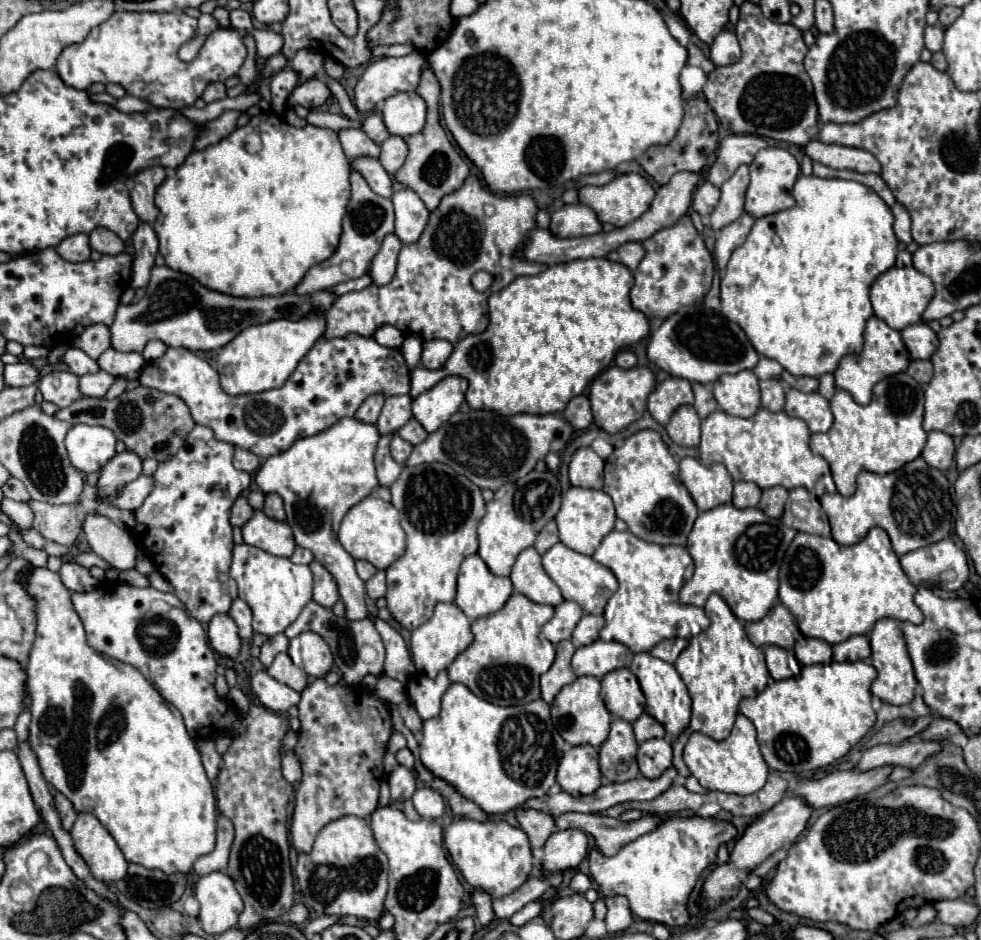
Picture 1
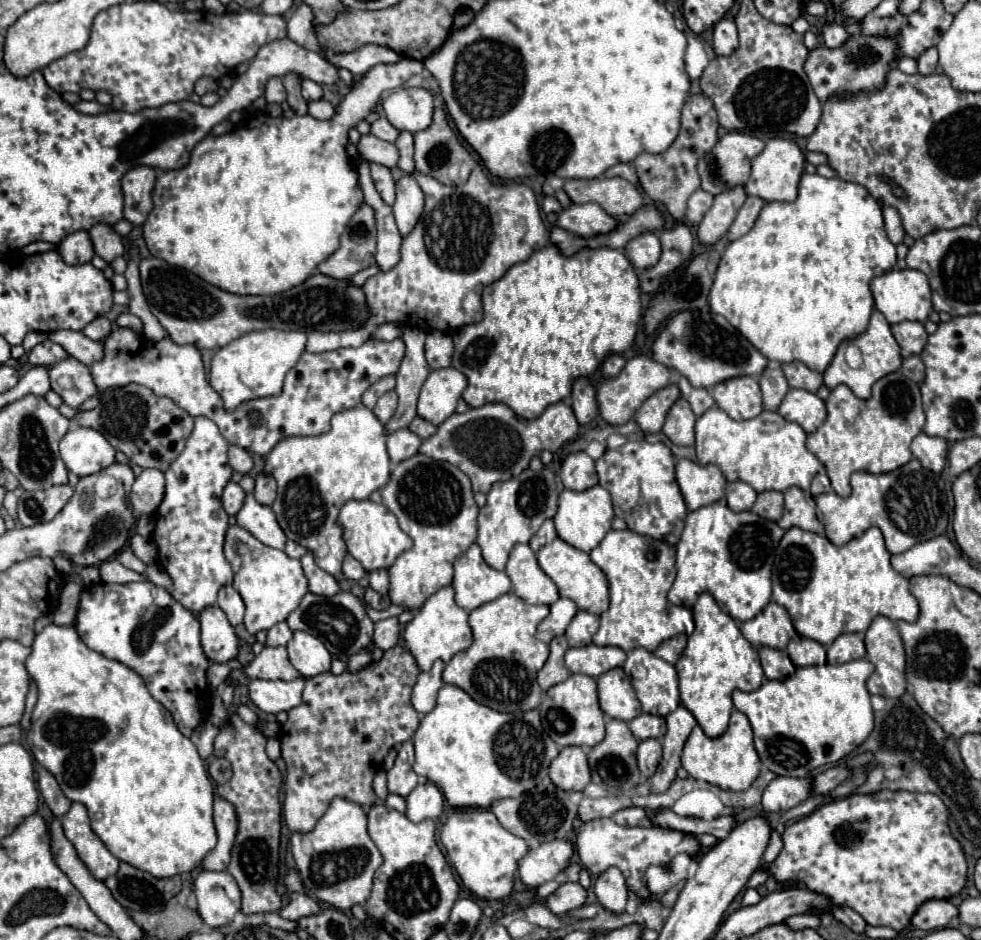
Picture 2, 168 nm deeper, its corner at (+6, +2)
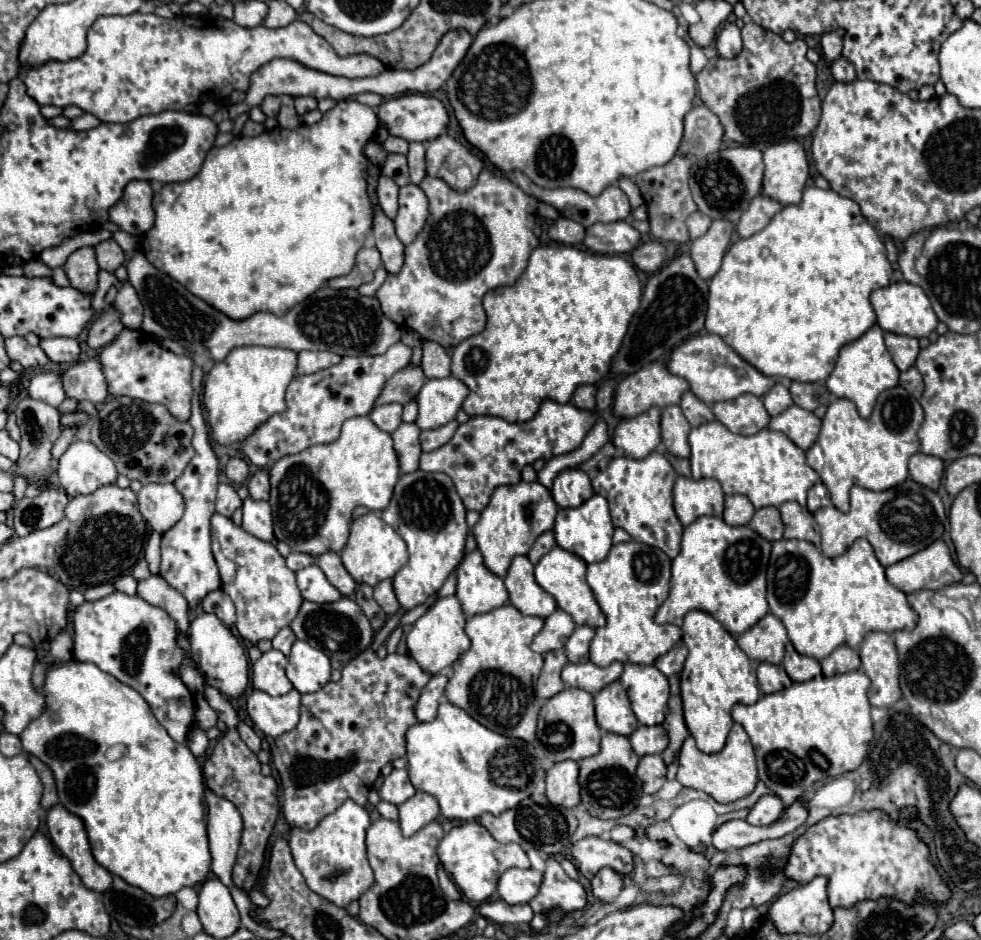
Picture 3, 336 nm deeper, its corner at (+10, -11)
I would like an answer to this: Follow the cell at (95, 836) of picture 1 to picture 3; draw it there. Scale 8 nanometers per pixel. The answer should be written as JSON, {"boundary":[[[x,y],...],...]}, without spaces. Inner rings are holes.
{"boundary":[[[53,806],[47,812],[47,828],[53,844],[71,860],[73,870],[81,876],[83,884],[95,892],[105,892],[113,882],[113,876],[95,862],[83,820],[61,806]]]}

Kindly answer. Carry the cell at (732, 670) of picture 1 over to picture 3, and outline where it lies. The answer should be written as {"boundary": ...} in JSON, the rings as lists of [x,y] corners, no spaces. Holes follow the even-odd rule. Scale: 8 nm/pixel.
{"boundary":[[[693,610],[685,616],[683,642],[689,648],[685,668],[681,672],[679,688],[683,698],[685,724],[691,736],[697,740],[697,748],[705,754],[715,754],[723,748],[727,732],[733,726],[731,708],[733,704],[755,704],[759,698],[757,676],[751,660],[737,648],[733,636],[707,612]]]}

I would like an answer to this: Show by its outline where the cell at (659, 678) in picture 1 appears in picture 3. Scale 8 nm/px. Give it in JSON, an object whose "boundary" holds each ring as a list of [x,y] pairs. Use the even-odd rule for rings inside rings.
{"boundary":[[[625,664],[621,684],[627,688],[639,724],[663,724],[669,710],[669,680],[663,672],[659,672],[655,666]]]}

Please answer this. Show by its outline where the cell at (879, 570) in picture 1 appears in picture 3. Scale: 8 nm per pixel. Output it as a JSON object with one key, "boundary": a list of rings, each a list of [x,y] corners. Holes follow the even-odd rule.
{"boundary":[[[785,538],[773,542],[771,562],[767,568],[767,602],[769,610],[785,624],[789,640],[797,652],[817,660],[823,660],[841,644],[857,648],[867,632],[879,630],[891,634],[897,630],[913,630],[917,624],[917,614],[909,608],[905,594],[887,582],[885,568],[879,564],[873,546],[863,538],[837,558],[823,556],[811,542]]]}

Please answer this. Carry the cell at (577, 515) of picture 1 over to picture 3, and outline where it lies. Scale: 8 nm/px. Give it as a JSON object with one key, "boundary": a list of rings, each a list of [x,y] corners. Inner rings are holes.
{"boundary":[[[593,494],[587,502],[583,502],[577,508],[561,508],[555,518],[553,534],[555,534],[557,544],[563,550],[579,556],[587,564],[603,560],[611,548],[611,536],[613,536],[613,524],[611,524],[607,500],[599,494]]]}

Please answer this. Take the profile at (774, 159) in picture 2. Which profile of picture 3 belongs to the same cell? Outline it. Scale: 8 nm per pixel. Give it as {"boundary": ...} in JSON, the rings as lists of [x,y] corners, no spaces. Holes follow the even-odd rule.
{"boundary":[[[799,142],[773,144],[763,152],[765,174],[761,194],[783,206],[799,204],[809,178],[809,162]]]}

